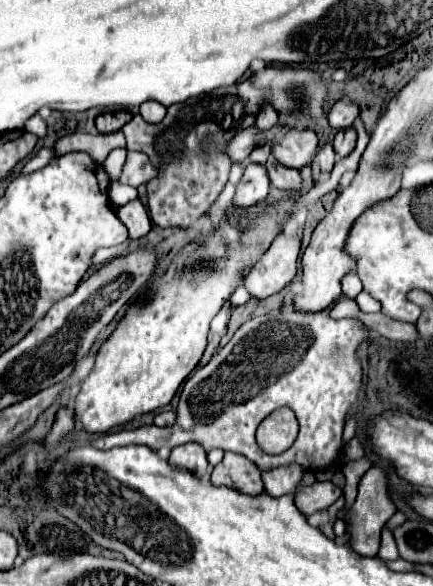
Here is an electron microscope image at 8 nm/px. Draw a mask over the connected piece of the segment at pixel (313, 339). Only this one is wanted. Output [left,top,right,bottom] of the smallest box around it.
[91,313,367,473]

